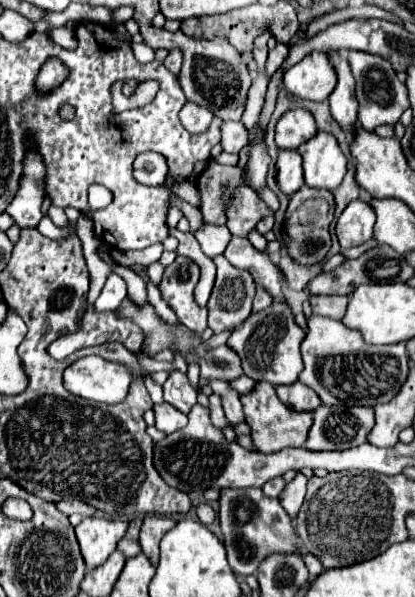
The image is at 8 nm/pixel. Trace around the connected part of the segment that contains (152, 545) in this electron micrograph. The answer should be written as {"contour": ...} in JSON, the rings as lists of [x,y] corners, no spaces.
{"contour":[[[147,516],[141,526],[141,548],[153,566],[159,562],[159,542],[177,522],[163,516]]]}

